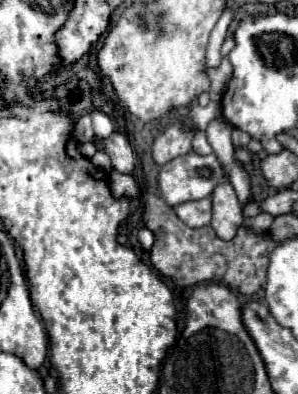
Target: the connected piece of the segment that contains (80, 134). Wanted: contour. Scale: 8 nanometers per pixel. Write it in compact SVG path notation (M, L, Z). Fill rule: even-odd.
M83 115L83 117L75 123L73 135L77 137L79 145L83 145L83 143L87 143L87 141L93 141L93 125L91 125L91 117L89 117L89 115Z

